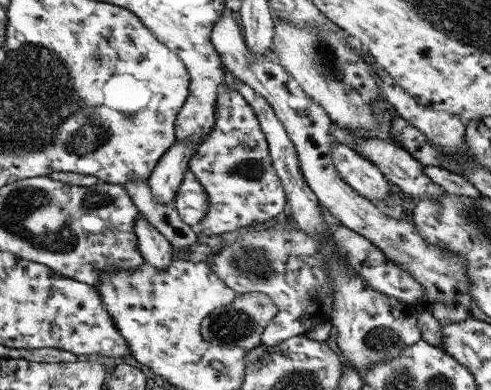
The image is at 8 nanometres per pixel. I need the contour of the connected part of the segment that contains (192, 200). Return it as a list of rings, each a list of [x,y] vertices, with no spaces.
[[[189,170],[177,189],[173,206],[180,209],[179,215],[189,225],[199,225],[209,210],[208,193],[195,173]]]

